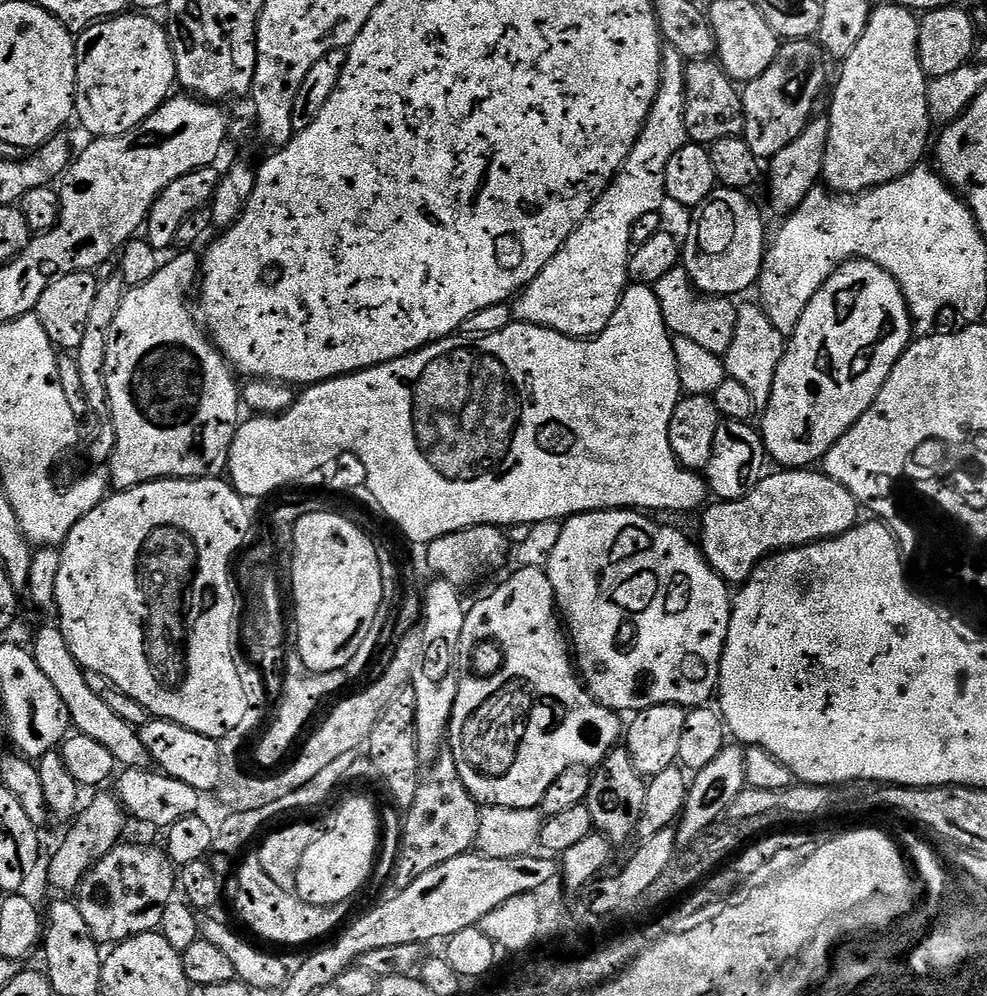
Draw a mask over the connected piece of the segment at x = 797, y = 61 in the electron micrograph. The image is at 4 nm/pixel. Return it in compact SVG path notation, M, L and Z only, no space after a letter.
M815 39L790 40L780 45L780 52L758 78L747 81L742 88L744 102L743 139L761 158L778 154L814 119L816 103L829 87L829 57Z

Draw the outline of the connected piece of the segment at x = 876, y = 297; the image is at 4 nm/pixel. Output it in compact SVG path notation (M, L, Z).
M847 260L841 268L836 268L834 274L830 274L830 278L826 278L822 290L818 290L818 294L814 294L814 298L810 298L810 306L806 306L806 310L802 312L802 318L798 322L794 334L787 341L782 362L778 362L778 374L774 374L774 390L770 394L768 409L762 414L761 420L764 421L758 424L759 431L764 438L765 453L771 459L773 456L780 463L777 465L784 470L789 468L811 469L813 466L819 465L825 454L834 446L834 442L838 442L838 438L842 438L842 434L846 434L846 430L850 430L850 426L854 426L854 422L858 422L858 418L862 418L862 414L866 414L866 410L870 410L870 406L874 406L874 398L878 398L878 390L882 390L882 386L886 386L886 378L890 378L890 370L894 370L898 358L908 349L913 339L912 314L908 311L908 303L898 282L891 274L882 270L882 266L869 260Z

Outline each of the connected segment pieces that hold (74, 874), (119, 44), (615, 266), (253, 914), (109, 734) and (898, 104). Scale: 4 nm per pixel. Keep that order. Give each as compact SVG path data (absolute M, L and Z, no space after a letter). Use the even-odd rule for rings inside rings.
M109 794L109 796L96 796L88 805L87 804L88 801L83 805L82 811L79 815L71 821L70 827L72 827L72 829L65 834L64 841L57 846L56 853L53 854L52 861L48 864L48 880L58 891L60 891L60 894L75 893L77 889L79 889L80 883L84 881L85 876L91 872L93 866L96 865L96 863L98 863L109 850L121 843L123 837L120 835L124 832L126 813L124 811L124 805L120 803L115 795Z
M125 14L122 16L114 16L110 20L102 20L99 24L90 25L85 32L79 33L75 37L76 42L76 110L74 113L78 124L85 127L93 138L101 136L121 136L126 134L132 128L138 127L143 120L150 118L150 114L154 114L154 110L158 110L164 104L164 101L173 95L174 89L177 87L176 79L176 63L174 62L174 54L172 53L172 43L168 37L167 27L163 23L160 24L155 20L152 14L136 14L140 16L132 16L133 14Z
M664 44L664 67L660 69L660 92L656 96L652 112L648 115L648 122L644 125L643 134L638 138L638 142L634 142L634 146L630 150L626 162L620 168L620 173L613 178L611 184L609 184L607 188L601 191L599 198L596 200L596 205L588 211L588 216L573 230L570 234L570 238L558 250L558 254L554 254L554 258L550 258L550 262L546 262L544 269L528 283L528 287L519 293L518 299L514 304L514 316L517 321L525 324L537 324L543 328L549 328L550 330L561 332L562 334L566 334L573 338L591 338L600 335L601 332L606 330L606 326L612 321L614 314L618 310L620 299L624 296L625 288L627 288L630 283L628 264L632 260L632 253L634 251L634 245L632 243L634 222L638 222L638 218L642 218L642 214L660 212L661 209L663 209L663 204L666 204L666 197L664 194L664 187L666 186L666 166L670 166L670 158L674 158L674 154L678 154L678 150L682 150L682 146L689 143L689 138L686 134L686 106L684 105L687 69L688 64L686 63L684 56L678 54L678 50L674 50L674 46Z
M256 858L246 861L236 876L236 912L240 915L241 922L254 935L261 936L272 944L315 945L331 937L349 919L348 907L347 903L330 906L308 904L300 899L295 891L282 890L282 886L278 886L278 882L274 882L274 878L270 878L270 874L262 870L259 859Z
M59 627L42 629L33 638L32 644L30 643L30 651L34 662L38 662L38 670L42 670L50 686L58 690L58 698L62 698L66 706L71 727L79 735L94 738L94 742L106 746L106 750L114 754L121 769L149 767L148 751L146 746L142 746L139 731L130 722L118 718L118 714L114 714L114 710L110 710L110 706L106 706L106 702L102 702L102 698L98 698L98 694L90 690L84 677L85 671L74 658L74 654L70 654L70 646L66 646L66 638L60 633Z
M899 2L892 4L884 4L873 7L872 13L868 16L868 25L862 34L862 38L858 38L858 46L854 46L854 50L850 50L850 54L844 61L840 72L840 81L831 89L832 92L832 109L826 112L828 117L828 125L830 126L830 142L826 146L826 162L824 163L823 183L827 185L831 191L837 194L859 194L868 191L869 188L877 188L883 184L894 184L906 175L911 168L917 167L921 163L920 160L924 156L924 151L929 151L930 140L928 144L928 131L934 128L931 118L927 112L927 88L929 77L925 76L920 59L918 58L918 34L920 33L920 21L917 13L911 8L903 8Z

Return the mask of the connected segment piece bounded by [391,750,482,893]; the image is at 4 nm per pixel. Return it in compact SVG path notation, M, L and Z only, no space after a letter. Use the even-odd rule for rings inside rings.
M444 750L437 755L432 768L418 786L418 794L404 820L404 841L400 844L400 861L392 872L393 893L401 892L410 882L422 878L426 870L450 862L450 858L471 853L477 847L479 838L481 805L466 790L458 772L456 758L451 751Z

